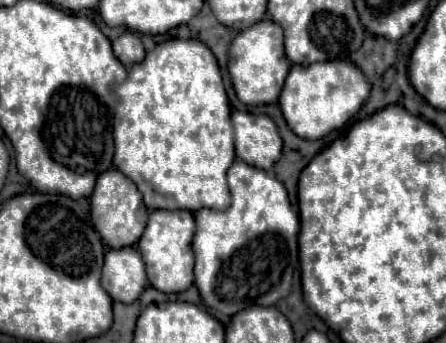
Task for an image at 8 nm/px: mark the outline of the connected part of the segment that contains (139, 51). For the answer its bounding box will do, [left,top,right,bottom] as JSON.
[112,32,144,66]

